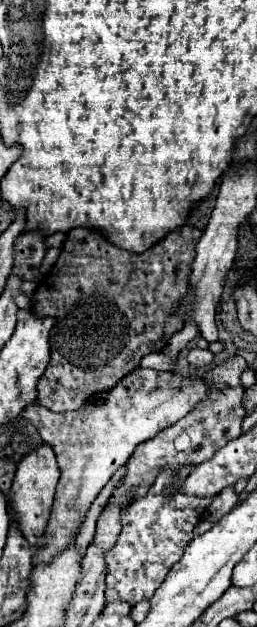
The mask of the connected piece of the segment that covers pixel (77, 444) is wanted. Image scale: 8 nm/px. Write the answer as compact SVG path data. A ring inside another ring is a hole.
M140 367L140 369L134 369L132 373L128 373L128 377L124 377L124 381L118 381L108 391L108 399L104 403L88 403L88 405L76 409L76 413L52 413L50 409L44 409L42 405L36 405L36 403L30 403L24 407L22 417L28 423L32 423L38 429L42 441L46 441L54 449L58 467L60 467L60 481L58 481L58 489L56 489L52 515L48 521L50 539L48 539L48 545L38 555L40 561L48 561L50 557L54 557L60 549L64 549L68 545L68 539L76 533L80 517L86 515L86 511L90 509L96 495L112 479L112 475L128 461L128 457L132 455L136 445L156 437L160 431L174 425L178 419L182 419L206 395L206 391L208 391L208 385L204 385L204 381L200 381L196 377L182 379L170 371L154 371L154 369Z

